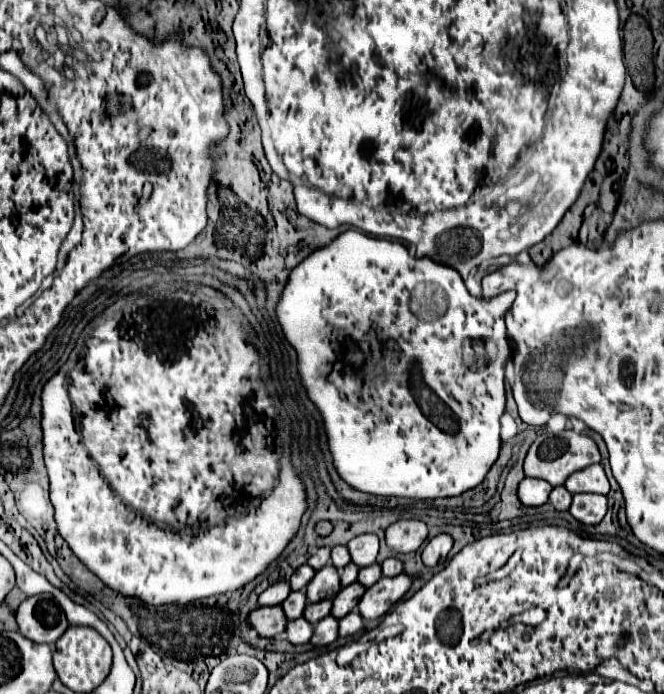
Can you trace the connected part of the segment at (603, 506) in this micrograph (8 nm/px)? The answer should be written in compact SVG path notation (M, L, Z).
M595 493L573 495L569 513L583 525L599 525L607 513L607 497Z

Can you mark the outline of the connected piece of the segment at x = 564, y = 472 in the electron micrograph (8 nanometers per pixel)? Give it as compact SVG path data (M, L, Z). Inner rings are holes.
M545 431L529 447L529 453L525 457L525 475L543 479L543 481L551 483L551 487L559 487L567 481L567 475L581 471L589 465L595 465L599 461L601 461L601 455L599 455L599 449L591 437L579 435L575 431L563 431L561 435L555 437Z

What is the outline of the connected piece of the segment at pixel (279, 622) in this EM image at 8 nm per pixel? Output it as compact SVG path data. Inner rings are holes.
M275 605L275 607L257 607L249 613L247 625L253 627L259 633L259 637L269 637L271 639L271 637L285 631L287 619L285 619L285 613L279 605Z

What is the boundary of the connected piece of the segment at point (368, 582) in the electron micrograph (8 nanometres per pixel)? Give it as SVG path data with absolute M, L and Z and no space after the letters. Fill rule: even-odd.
M377 563L369 565L369 567L363 567L359 571L359 577L357 577L357 583L363 583L363 587L371 587L373 583L377 583L377 579L381 579L381 567Z

